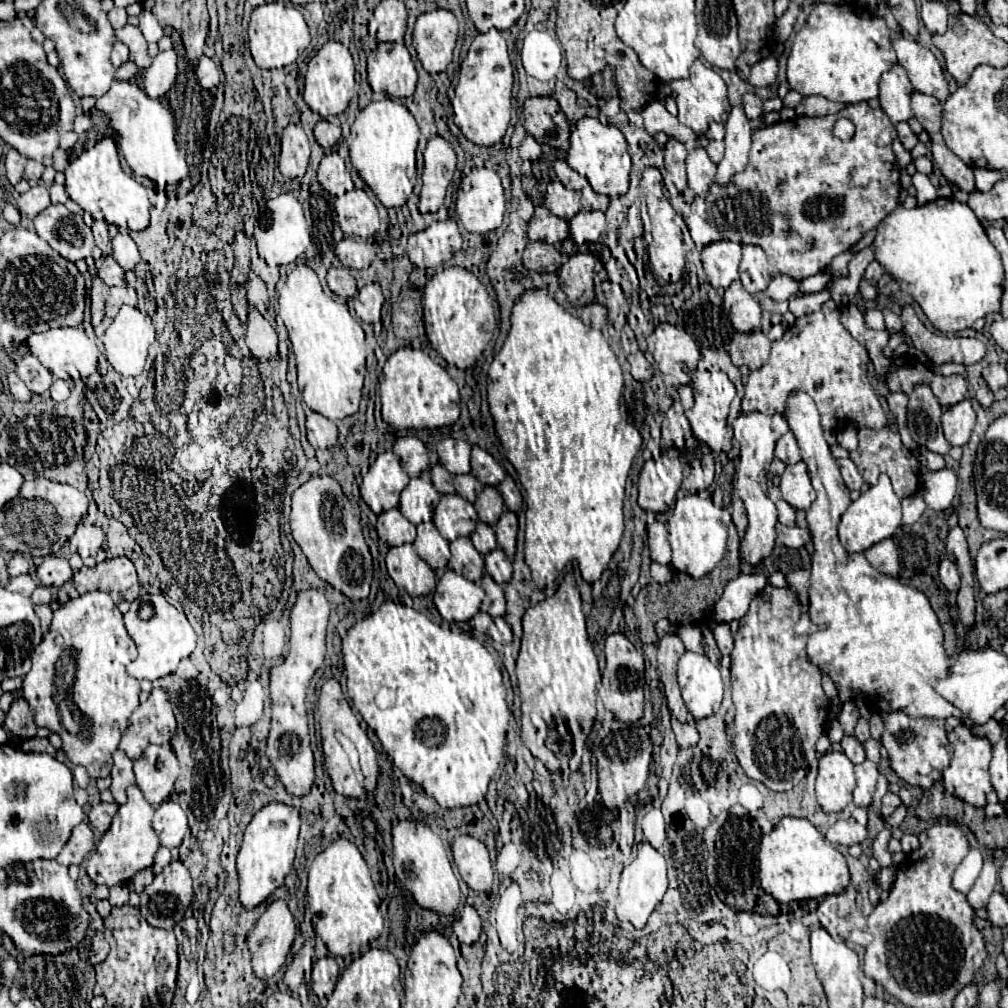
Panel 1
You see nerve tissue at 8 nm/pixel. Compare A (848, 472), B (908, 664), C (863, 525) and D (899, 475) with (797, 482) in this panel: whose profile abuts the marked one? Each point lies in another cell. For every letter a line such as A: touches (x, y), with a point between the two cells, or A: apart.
A: apart
B: touches (811, 483)
C: apart
D: apart

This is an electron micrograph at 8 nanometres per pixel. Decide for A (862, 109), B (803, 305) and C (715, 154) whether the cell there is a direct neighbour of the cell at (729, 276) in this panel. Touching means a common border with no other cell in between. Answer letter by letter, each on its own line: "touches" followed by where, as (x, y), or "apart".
A: touches (720, 239)
B: apart
C: apart

